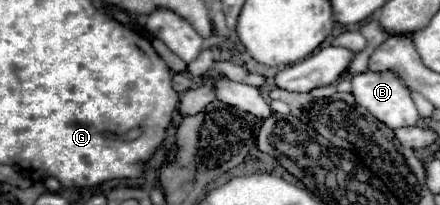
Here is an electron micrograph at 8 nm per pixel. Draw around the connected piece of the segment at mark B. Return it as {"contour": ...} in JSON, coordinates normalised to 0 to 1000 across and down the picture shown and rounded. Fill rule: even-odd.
{"contour":[[[873,341],[873,351],[818,351],[800,371],[800,468],[818,517],[827,517],[850,576],[873,595],[886,624],[909,624],[909,615],[945,615],[955,595],[955,556],[945,537],[945,507],[936,488],[936,449],[927,420],[918,420],[914,380],[895,341]]]}

